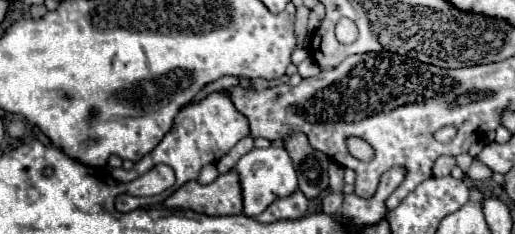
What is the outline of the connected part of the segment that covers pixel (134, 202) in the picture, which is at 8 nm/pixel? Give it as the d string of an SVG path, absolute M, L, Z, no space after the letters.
M216 91L216 93L210 93L208 97L204 97L202 101L198 103L190 103L186 105L184 109L178 111L178 115L174 117L174 123L172 123L172 129L164 135L164 139L154 147L152 153L144 155L140 161L134 163L134 167L130 171L126 169L112 169L112 167L106 167L106 171L120 183L130 183L134 181L136 177L144 175L146 171L150 171L154 165L158 163L164 163L168 167L174 169L176 173L176 183L160 193L160 195L154 195L154 197L122 197L116 201L116 209L122 211L122 213L128 213L128 211L134 211L134 209L144 209L144 207L156 207L160 205L170 193L174 193L178 187L182 187L184 183L192 181L198 177L200 169L208 163L216 163L218 159L222 159L240 139L248 137L250 135L250 129L248 129L248 119L236 111L236 107L232 105L232 101L228 99L226 93L222 91Z

